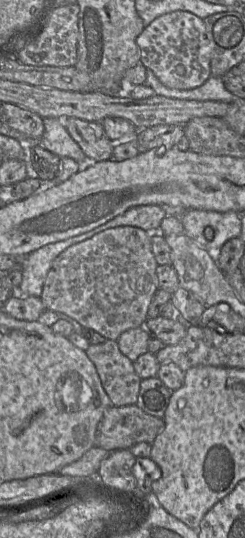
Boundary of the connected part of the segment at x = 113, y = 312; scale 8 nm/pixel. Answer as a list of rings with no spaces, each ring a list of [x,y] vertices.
[[[133,226],[109,228],[69,246],[54,259],[40,298],[47,310],[64,313],[83,327],[98,332],[106,339],[117,341],[124,331],[145,326],[149,306],[159,289],[157,266],[151,248],[151,236],[146,231]]]

